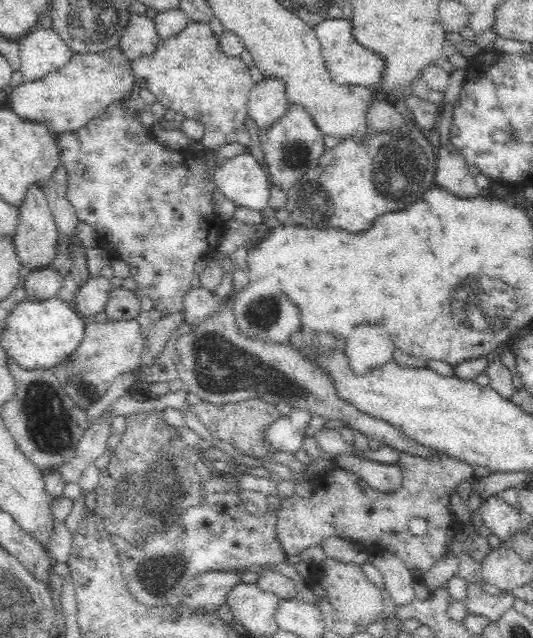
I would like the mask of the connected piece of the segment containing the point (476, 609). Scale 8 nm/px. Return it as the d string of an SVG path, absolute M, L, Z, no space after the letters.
M466 582L467 596L462 601L468 612L483 615L491 622L496 622L510 607L514 605L515 596L512 593L505 595L490 595L477 582Z

